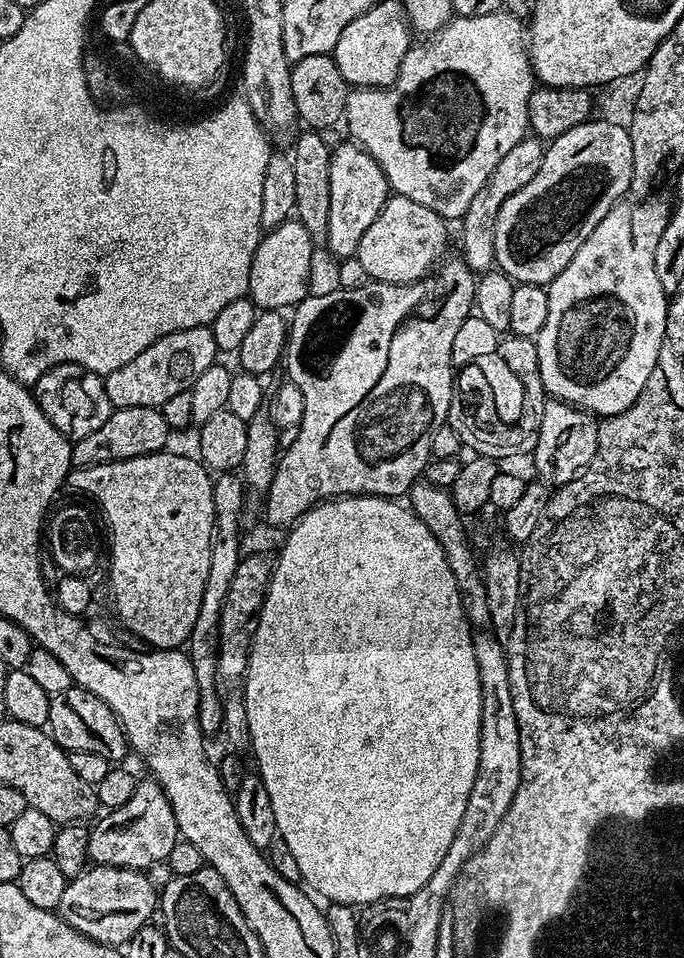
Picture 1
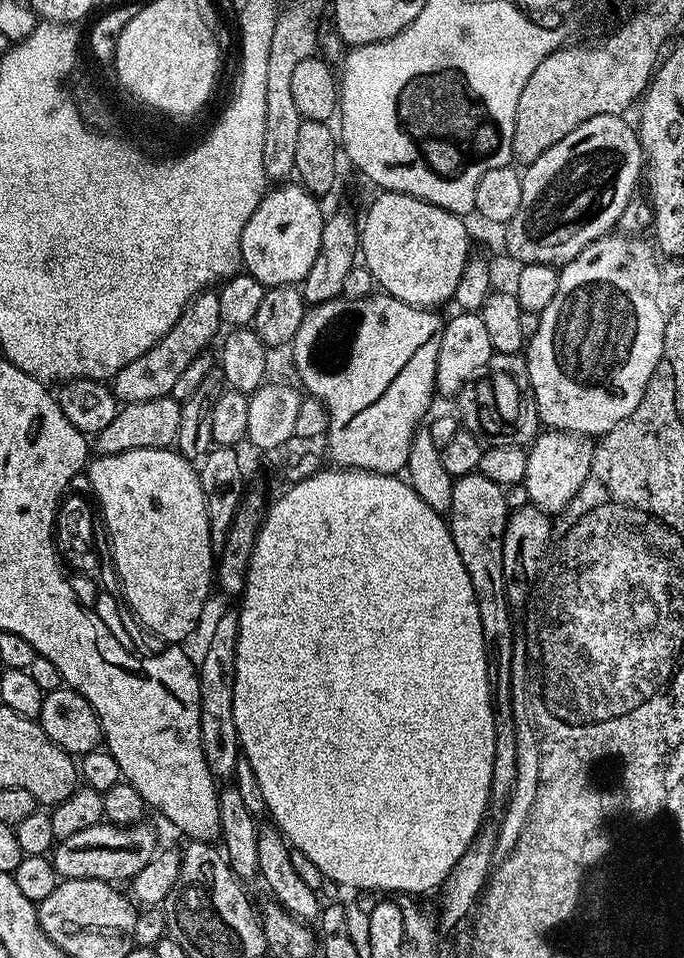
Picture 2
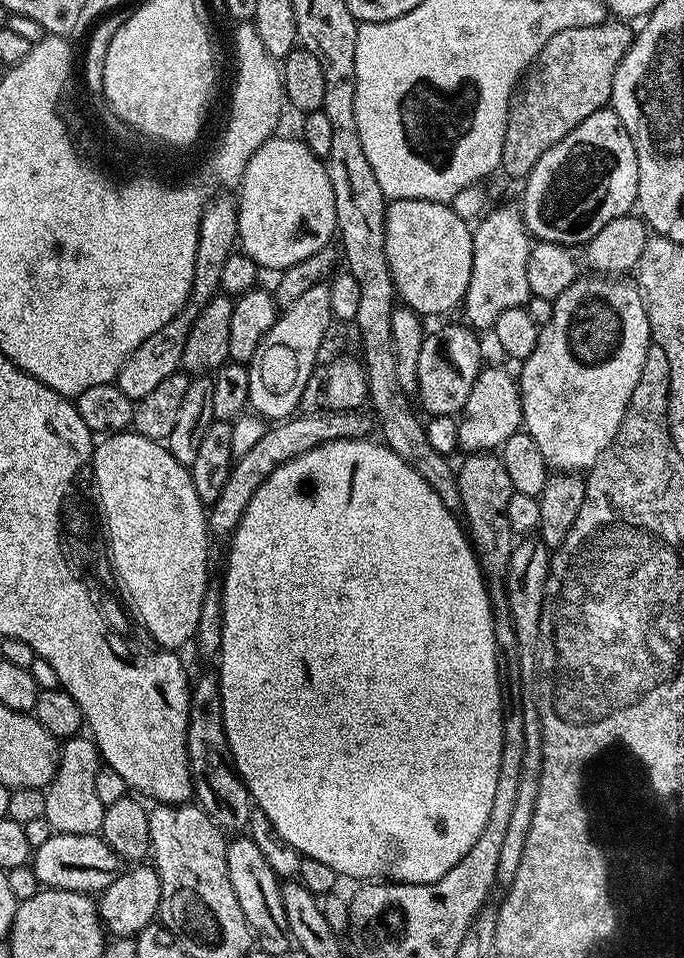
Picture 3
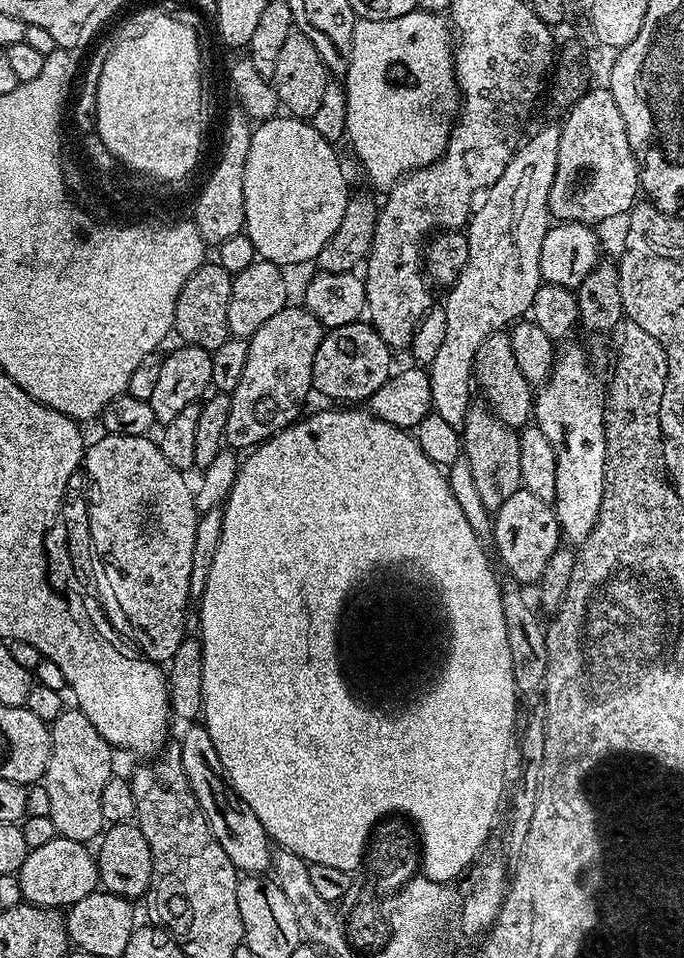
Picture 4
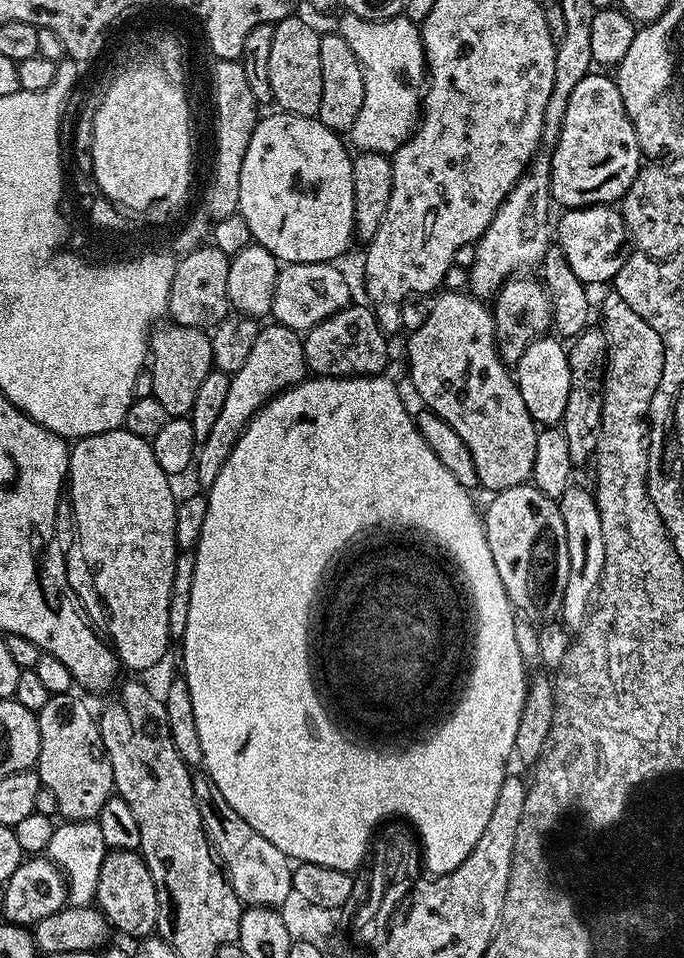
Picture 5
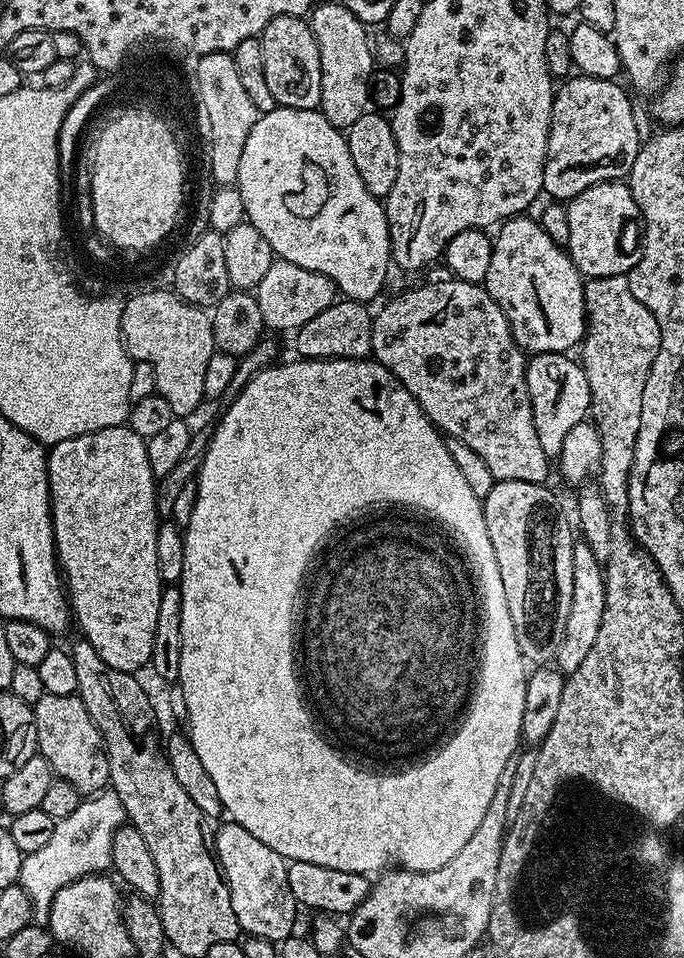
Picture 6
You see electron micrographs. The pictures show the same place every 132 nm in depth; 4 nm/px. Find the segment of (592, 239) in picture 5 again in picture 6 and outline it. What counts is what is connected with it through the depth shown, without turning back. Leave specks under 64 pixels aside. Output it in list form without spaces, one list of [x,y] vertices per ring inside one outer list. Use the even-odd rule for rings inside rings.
[[[624,180],[602,182],[582,190],[566,204],[569,216],[569,240],[566,251],[576,263],[576,269],[585,278],[593,276],[623,276],[635,266],[637,257],[624,252],[628,244],[624,235],[632,224],[632,219],[640,216],[640,208],[634,202],[632,192]]]

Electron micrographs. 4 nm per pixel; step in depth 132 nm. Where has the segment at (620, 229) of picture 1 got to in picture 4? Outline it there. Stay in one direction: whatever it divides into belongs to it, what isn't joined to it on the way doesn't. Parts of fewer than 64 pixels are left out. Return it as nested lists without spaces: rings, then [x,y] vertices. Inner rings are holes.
[[[580,348],[561,351],[552,363],[552,373],[534,396],[534,424],[550,438],[554,458],[558,458],[556,521],[569,545],[583,544],[598,522],[604,497],[606,434],[604,405],[606,392],[588,365],[588,356]]]

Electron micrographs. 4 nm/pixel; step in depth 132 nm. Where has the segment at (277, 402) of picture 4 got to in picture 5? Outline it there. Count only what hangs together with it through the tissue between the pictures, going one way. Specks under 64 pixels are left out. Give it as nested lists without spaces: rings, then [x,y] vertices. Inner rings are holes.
[[[275,322],[269,325],[269,328],[261,327],[258,342],[254,342],[254,350],[250,350],[250,358],[246,358],[246,366],[231,373],[230,394],[226,394],[226,402],[222,402],[222,414],[218,414],[214,430],[210,430],[207,438],[199,441],[194,473],[196,472],[196,480],[201,484],[201,489],[211,488],[214,478],[218,478],[218,470],[226,462],[230,450],[234,450],[238,438],[247,428],[253,414],[272,397],[280,392],[287,392],[289,388],[305,379],[304,341],[301,333]]]

